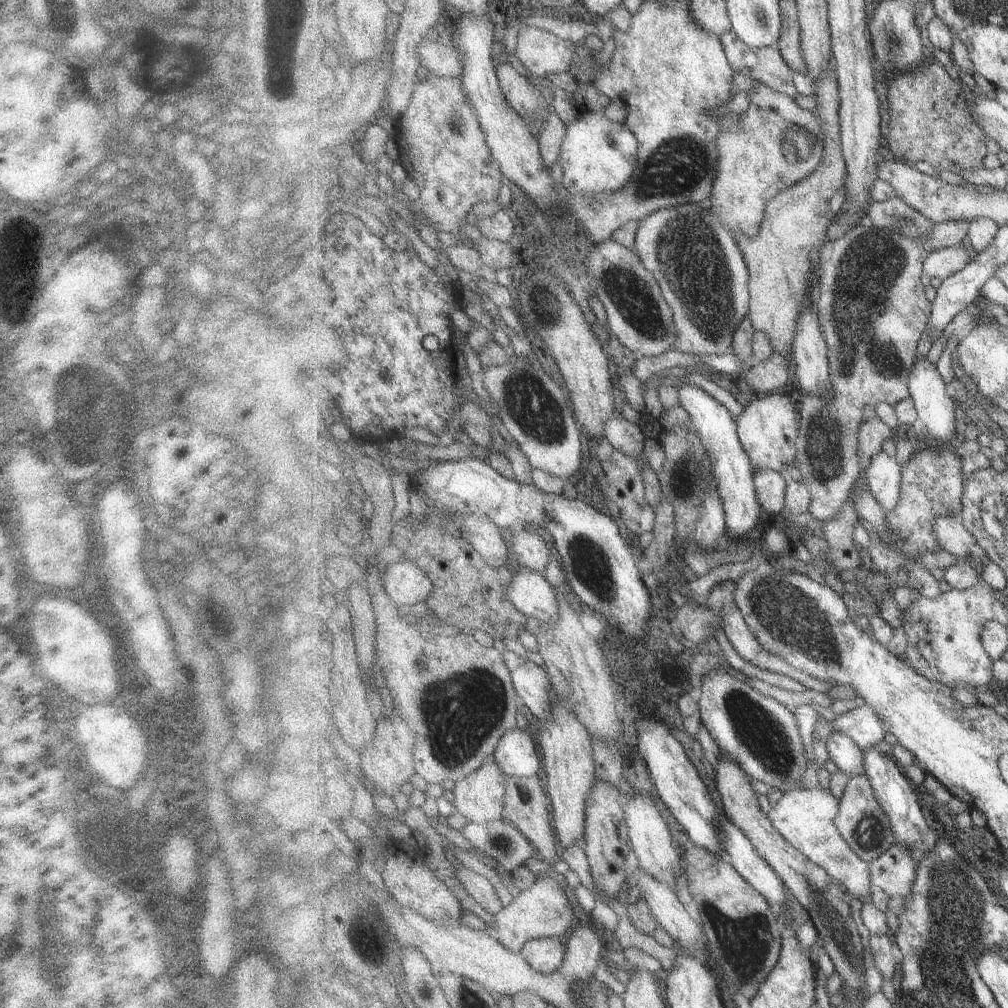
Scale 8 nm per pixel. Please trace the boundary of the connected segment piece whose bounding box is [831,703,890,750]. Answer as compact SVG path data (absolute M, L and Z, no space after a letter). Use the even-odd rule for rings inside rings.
M863 703L837 716L831 723L831 732L837 731L850 736L864 750L881 742L887 736L887 732L890 732L876 708Z

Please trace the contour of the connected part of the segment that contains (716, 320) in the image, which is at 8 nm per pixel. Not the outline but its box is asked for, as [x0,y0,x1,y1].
[634,204,752,362]

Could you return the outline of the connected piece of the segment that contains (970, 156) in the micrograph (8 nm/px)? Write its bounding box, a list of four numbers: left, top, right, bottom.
[883,60,987,174]

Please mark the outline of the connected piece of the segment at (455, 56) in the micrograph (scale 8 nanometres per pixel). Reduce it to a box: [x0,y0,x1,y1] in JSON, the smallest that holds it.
[419,42,465,77]

